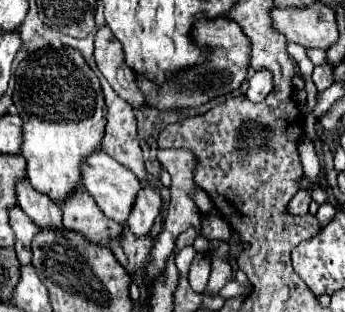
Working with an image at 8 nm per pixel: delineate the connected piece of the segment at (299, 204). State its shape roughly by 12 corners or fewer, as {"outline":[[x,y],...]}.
{"outline":[[298,190],[288,212],[304,214],[308,210],[310,194]]}

